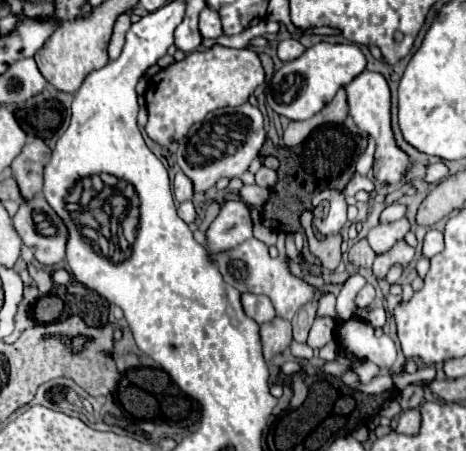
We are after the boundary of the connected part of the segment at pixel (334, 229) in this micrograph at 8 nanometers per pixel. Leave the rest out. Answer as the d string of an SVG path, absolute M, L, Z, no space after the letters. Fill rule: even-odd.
M326 189L314 197L314 225L322 235L340 233L346 225L346 201L340 191Z

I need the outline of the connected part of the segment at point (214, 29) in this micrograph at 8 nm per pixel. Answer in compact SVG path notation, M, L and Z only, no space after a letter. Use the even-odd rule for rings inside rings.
M208 7L200 13L200 35L204 39L218 39L222 35L220 17L216 11L212 11Z

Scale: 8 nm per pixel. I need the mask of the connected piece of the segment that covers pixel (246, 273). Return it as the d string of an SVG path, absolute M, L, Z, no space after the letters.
M256 237L246 239L244 243L240 243L234 249L228 251L220 251L220 255L216 255L216 265L220 275L224 277L224 281L232 287L236 287L240 293L264 293L272 299L276 315L282 319L292 319L296 313L296 307L306 305L312 299L314 287L304 283L302 279L294 277L288 271L288 259L284 255L284 249L280 247L280 255L276 259L272 259L268 255L268 247L258 241Z

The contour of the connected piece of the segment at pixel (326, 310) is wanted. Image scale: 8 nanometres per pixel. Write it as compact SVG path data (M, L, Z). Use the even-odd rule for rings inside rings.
M326 293L326 295L320 299L318 315L320 315L320 317L326 317L326 315L330 315L330 317L334 317L334 319L338 321L338 317L336 317L336 311L334 311L334 295Z

